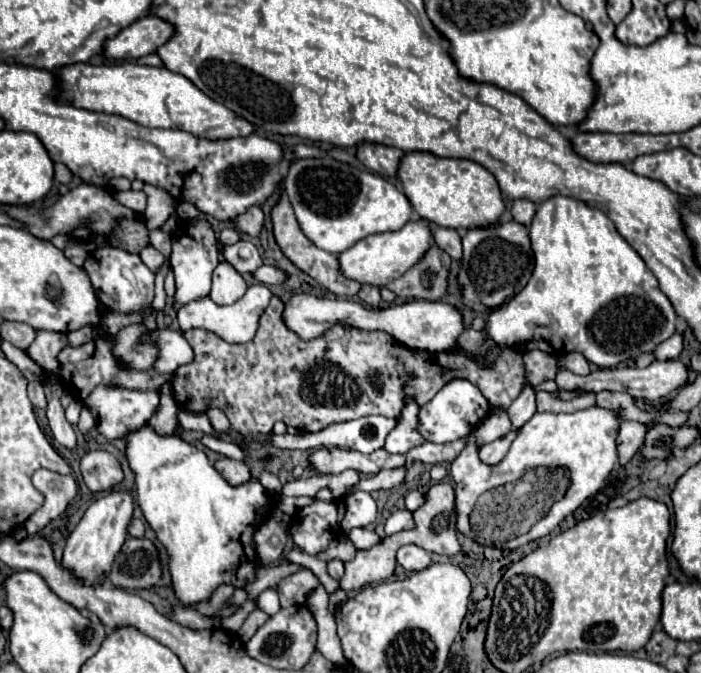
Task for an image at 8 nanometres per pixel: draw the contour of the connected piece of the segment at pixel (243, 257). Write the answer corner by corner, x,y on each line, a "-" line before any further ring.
241,240
233,246
225,246
221,254
223,254
223,260
229,262
239,274
251,274
263,264
257,248
253,246
253,242
247,242
247,240

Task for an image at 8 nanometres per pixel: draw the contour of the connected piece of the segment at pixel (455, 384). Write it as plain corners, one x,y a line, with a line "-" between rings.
455,378
451,382
447,382
431,402
423,404
419,410
419,420
421,420
421,434
425,436
425,440
429,442
453,442
459,440
467,434
473,432
473,428
489,414
489,404
483,398
483,394
479,392
477,386
473,386
469,380
463,378

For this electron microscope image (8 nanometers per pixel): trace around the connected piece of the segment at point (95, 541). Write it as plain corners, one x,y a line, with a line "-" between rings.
127,490
111,492
97,502
93,502
87,512
83,514
81,522
75,526
75,530
67,538
67,546
63,550
61,564
73,572
73,576
81,578
85,584
97,584
103,582
115,554
121,550
125,538
127,538
127,526
133,518
133,496

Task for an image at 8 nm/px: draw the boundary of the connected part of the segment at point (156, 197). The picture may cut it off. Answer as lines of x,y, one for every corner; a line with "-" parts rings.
147,184
143,192
147,194
145,224
149,230
159,230
171,216
177,216
177,202
165,190

